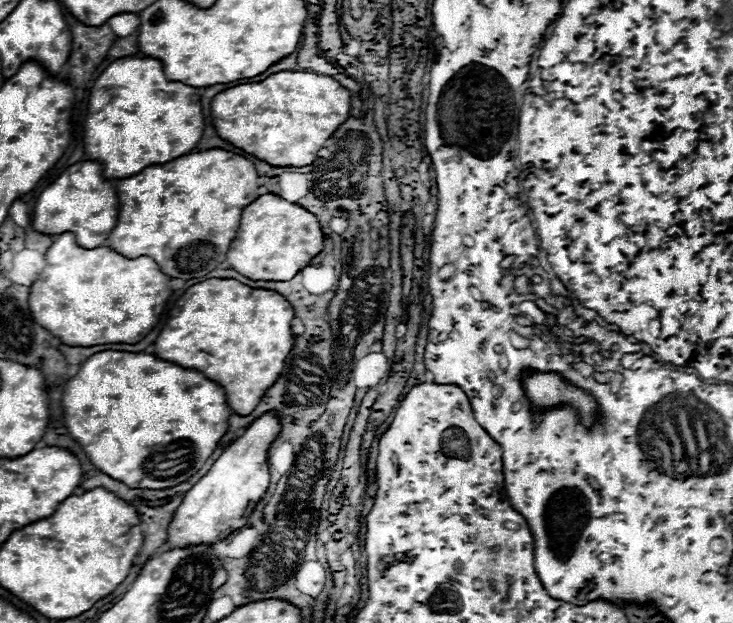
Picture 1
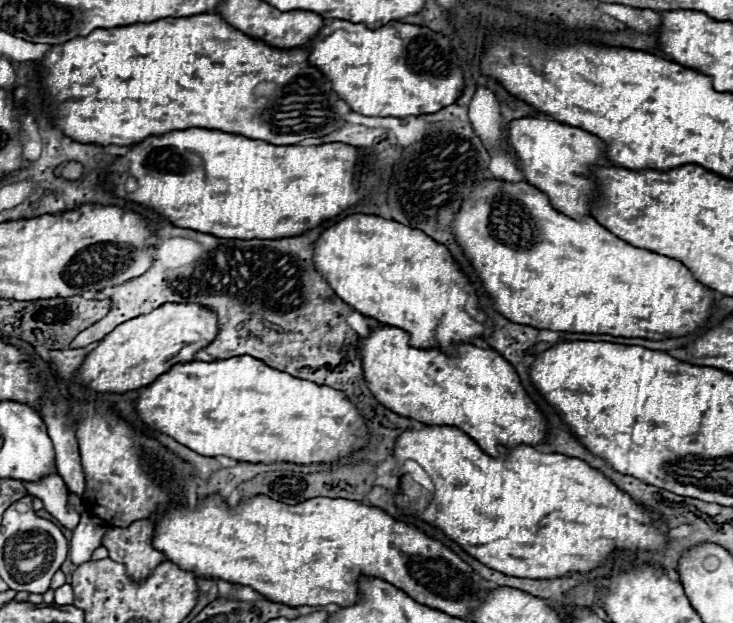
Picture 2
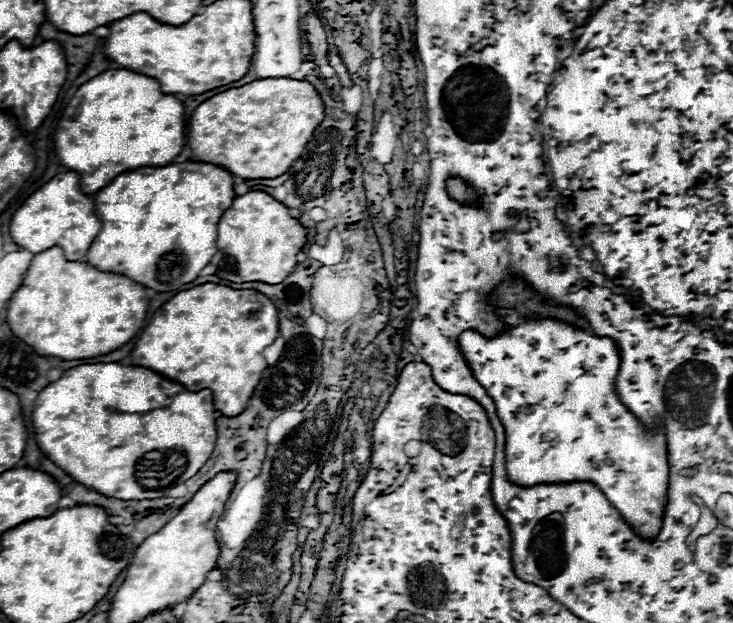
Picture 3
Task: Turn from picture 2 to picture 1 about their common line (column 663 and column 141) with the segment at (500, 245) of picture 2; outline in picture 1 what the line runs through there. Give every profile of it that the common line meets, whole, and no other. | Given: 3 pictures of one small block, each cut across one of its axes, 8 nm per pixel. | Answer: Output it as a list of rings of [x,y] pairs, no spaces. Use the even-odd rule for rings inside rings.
[[[64,232],[46,252],[44,272],[38,276],[36,284],[32,284],[28,304],[32,308],[32,316],[36,316],[36,322],[42,328],[48,328],[54,336],[62,338],[68,346],[96,346],[108,342],[136,344],[158,324],[172,294],[170,280],[172,278],[168,278],[150,256],[124,258],[108,246],[86,250],[76,244],[76,236],[72,232]]]

